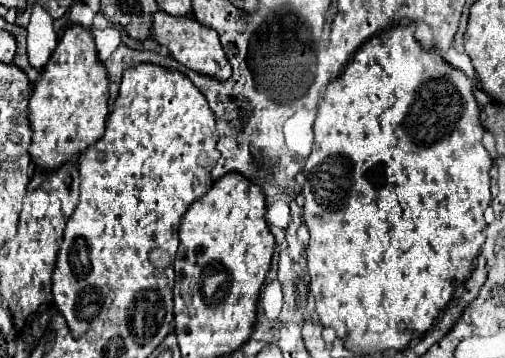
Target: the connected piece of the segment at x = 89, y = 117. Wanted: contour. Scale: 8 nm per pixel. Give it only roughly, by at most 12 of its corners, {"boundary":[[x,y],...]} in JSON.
{"boundary":[[66,29],[34,85],[28,153],[62,167],[104,135],[94,37]]}

